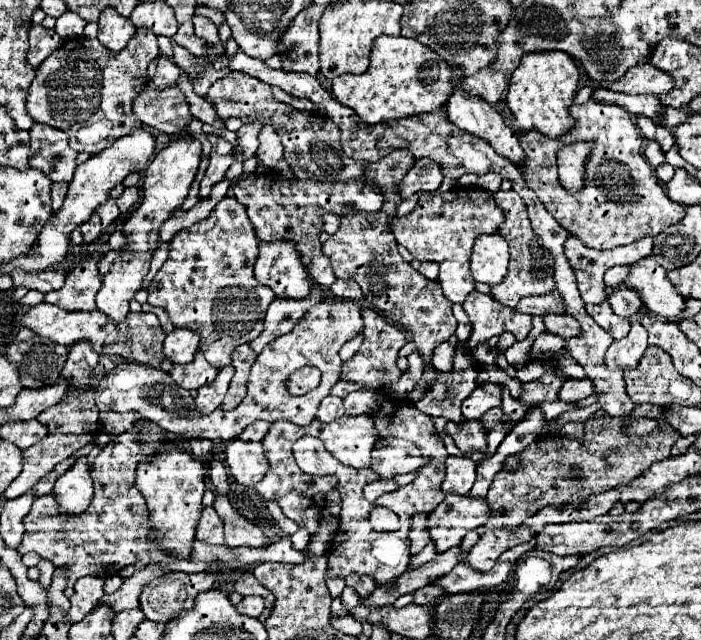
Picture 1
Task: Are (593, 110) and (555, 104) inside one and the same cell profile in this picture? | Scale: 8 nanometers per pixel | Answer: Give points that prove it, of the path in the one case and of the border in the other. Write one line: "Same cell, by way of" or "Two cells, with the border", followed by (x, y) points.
Two cells, with the border (568, 134), (572, 133), (572, 130), (575, 128), (575, 125), (577, 124), (577, 120), (571, 115), (570, 112), (571, 105), (574, 105)

